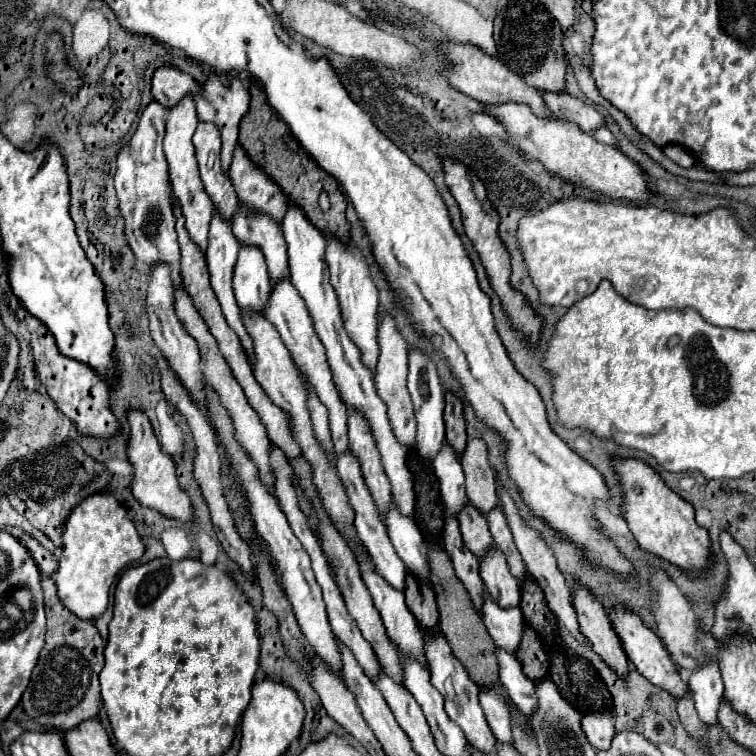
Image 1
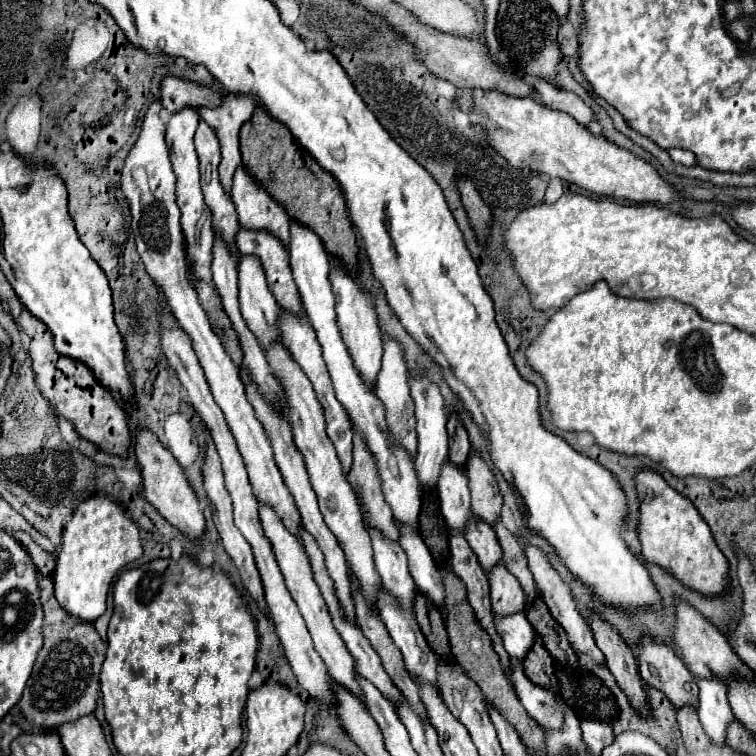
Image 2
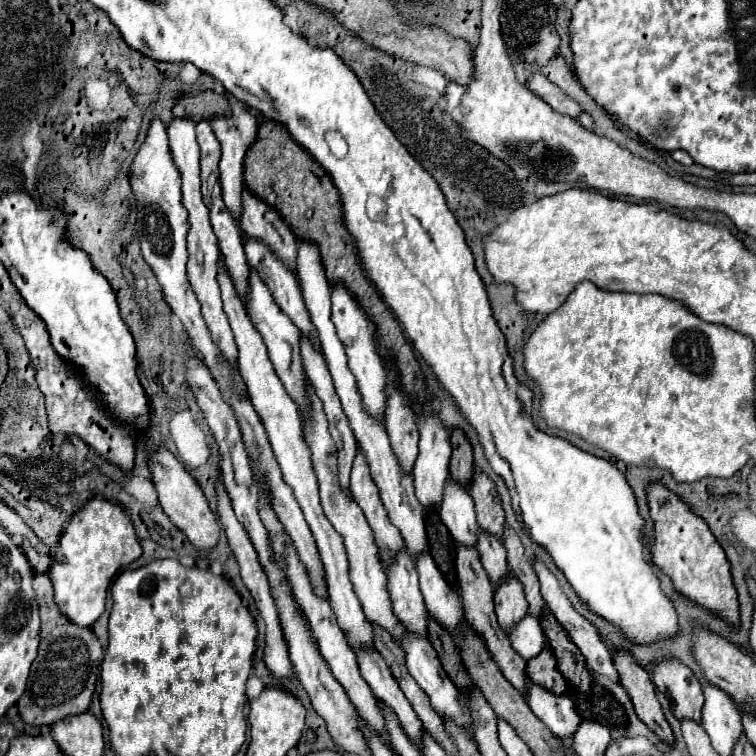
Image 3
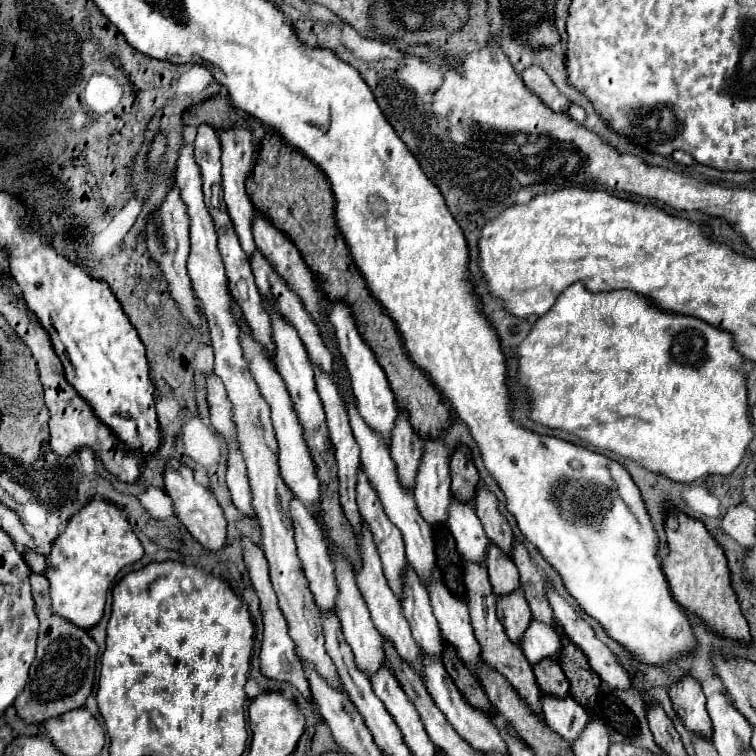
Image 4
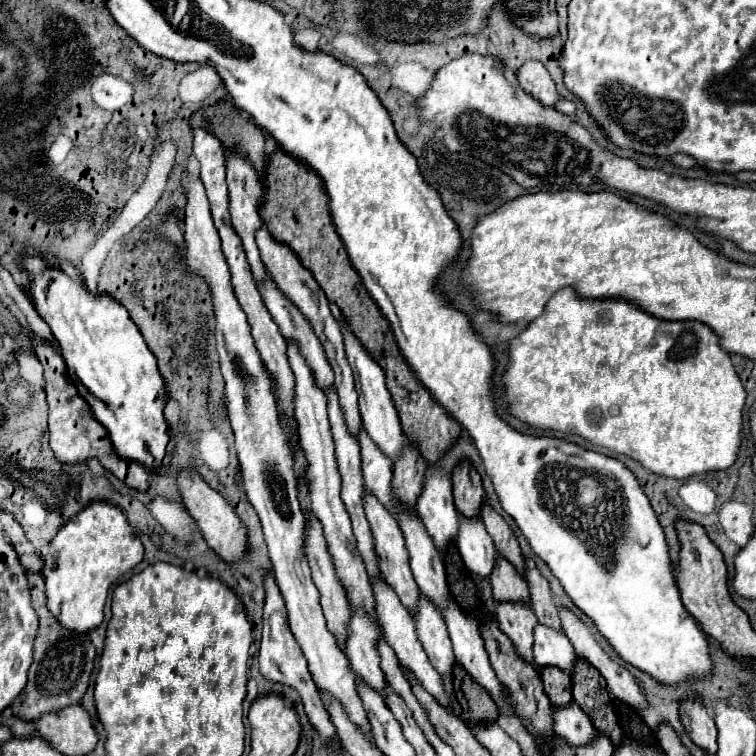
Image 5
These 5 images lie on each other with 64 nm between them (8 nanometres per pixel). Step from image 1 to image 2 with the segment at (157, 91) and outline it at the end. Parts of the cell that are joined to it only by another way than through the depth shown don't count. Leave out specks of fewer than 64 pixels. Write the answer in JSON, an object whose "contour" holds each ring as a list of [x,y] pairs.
{"contour":[[[164,76],[160,80],[160,102],[168,112],[178,112],[186,106],[214,108],[220,104],[220,94],[214,88],[200,86],[186,78]]]}

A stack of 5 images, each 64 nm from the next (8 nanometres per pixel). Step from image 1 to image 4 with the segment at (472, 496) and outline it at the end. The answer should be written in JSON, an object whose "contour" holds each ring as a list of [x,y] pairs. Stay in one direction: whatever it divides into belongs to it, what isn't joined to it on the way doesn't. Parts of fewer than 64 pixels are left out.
{"contour":[[[480,484],[480,488],[476,490],[474,506],[476,506],[476,514],[478,514],[478,518],[480,518],[482,526],[484,526],[486,536],[498,548],[502,548],[508,554],[510,548],[512,548],[512,542],[514,542],[514,538],[512,538],[514,534],[512,534],[506,518],[498,510],[496,494],[492,494],[484,484]]]}

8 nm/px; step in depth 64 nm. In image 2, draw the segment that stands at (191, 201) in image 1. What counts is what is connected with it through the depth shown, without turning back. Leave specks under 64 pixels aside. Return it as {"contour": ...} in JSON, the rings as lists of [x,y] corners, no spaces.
{"contour":[[[184,108],[184,112],[174,112],[170,116],[170,122],[166,126],[166,144],[170,150],[170,162],[172,170],[176,172],[176,198],[178,198],[178,208],[182,212],[182,230],[188,242],[188,254],[192,256],[192,272],[210,282],[212,272],[210,272],[210,260],[212,260],[212,244],[214,244],[214,230],[212,230],[212,212],[208,204],[204,202],[202,188],[200,188],[200,172],[198,172],[198,156],[194,150],[194,132],[198,126],[198,112],[192,112],[192,108]]]}

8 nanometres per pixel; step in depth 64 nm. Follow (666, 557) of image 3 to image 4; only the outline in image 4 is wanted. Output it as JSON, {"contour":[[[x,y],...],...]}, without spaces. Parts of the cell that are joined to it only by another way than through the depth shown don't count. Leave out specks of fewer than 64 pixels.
{"contour":[[[682,512],[676,514],[674,528],[668,528],[664,520],[664,532],[668,538],[668,554],[660,562],[662,562],[662,572],[668,578],[672,596],[684,608],[698,614],[718,634],[748,642],[750,640],[748,624],[740,612],[736,592],[730,586],[730,572],[722,546],[712,538],[712,534],[700,520]]]}

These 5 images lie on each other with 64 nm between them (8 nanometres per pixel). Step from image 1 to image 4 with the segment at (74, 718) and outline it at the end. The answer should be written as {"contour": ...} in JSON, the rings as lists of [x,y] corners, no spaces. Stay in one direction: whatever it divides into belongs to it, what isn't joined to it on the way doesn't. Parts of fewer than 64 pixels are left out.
{"contour":[[[32,574],[30,584],[36,602],[36,612],[40,618],[38,652],[36,660],[30,666],[30,680],[24,692],[14,700],[14,708],[24,722],[40,724],[86,704],[86,698],[90,696],[94,684],[98,644],[86,630],[70,624],[68,620],[62,620],[62,616],[56,616],[52,612],[50,584],[44,574]]]}

